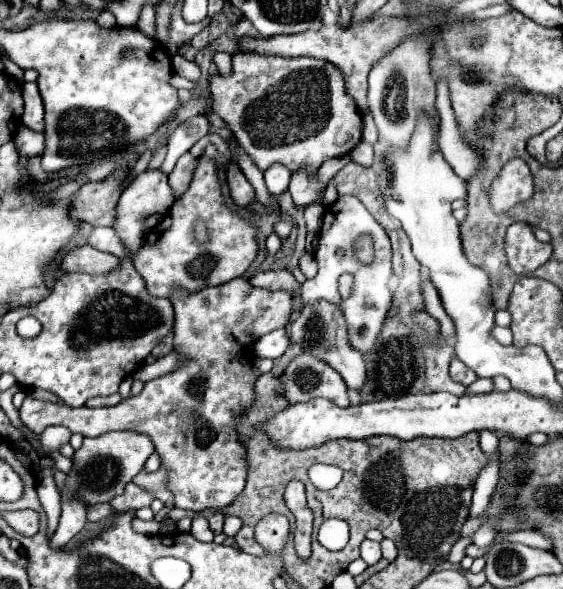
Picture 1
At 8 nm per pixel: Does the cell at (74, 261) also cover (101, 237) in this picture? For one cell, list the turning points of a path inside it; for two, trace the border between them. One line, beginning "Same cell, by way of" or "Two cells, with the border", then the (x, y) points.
Two cells, with the border (87, 244), (90, 244), (92, 247), (95, 247), (100, 251), (103, 251), (103, 253), (111, 253), (121, 257)

